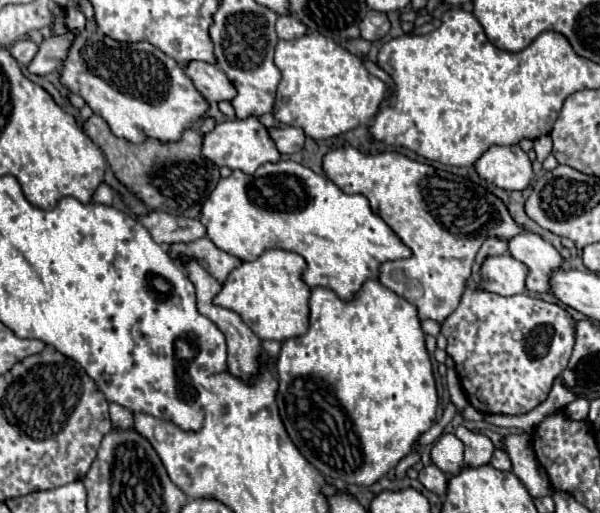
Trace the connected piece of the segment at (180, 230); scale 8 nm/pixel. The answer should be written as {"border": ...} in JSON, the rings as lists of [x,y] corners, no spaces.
{"border":[[[152,210],[148,214],[138,216],[138,220],[144,224],[144,228],[148,228],[150,236],[162,246],[174,242],[192,242],[206,236],[206,228],[196,218],[184,218],[162,210]]]}

